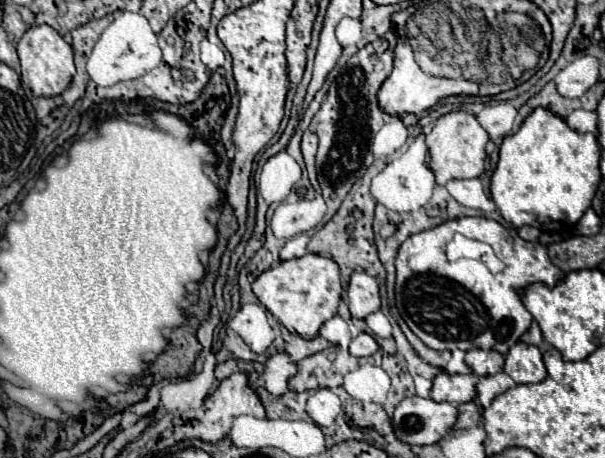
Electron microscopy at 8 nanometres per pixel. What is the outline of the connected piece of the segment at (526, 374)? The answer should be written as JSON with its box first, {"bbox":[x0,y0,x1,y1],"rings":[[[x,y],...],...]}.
{"bbox":[504,341,546,383],"rings":[[[518,341],[506,355],[504,371],[516,383],[540,383],[546,377],[542,353],[524,341]]]}

